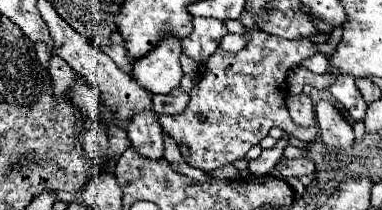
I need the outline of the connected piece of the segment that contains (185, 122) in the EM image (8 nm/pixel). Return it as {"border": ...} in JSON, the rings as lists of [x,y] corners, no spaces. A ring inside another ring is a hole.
{"border":[[[257,31],[257,33],[249,33],[245,35],[247,39],[247,47],[239,53],[223,53],[221,49],[215,51],[205,67],[201,69],[201,79],[199,83],[191,89],[191,99],[189,105],[183,113],[179,115],[159,115],[157,121],[163,129],[163,133],[171,135],[175,139],[177,145],[187,145],[189,147],[189,155],[187,155],[187,165],[189,167],[197,167],[203,171],[213,171],[219,169],[227,163],[233,163],[237,159],[243,159],[247,155],[247,151],[255,145],[261,143],[263,137],[269,135],[269,129],[279,127],[285,133],[311,143],[313,139],[317,139],[317,127],[299,127],[291,121],[287,107],[285,107],[285,93],[287,93],[287,85],[285,85],[285,77],[287,71],[293,69],[297,63],[301,63],[303,59],[311,57],[317,53],[317,45],[311,43],[309,39],[299,39],[299,41],[287,41],[287,39],[279,39],[275,35]],[[199,115],[205,115],[205,121],[199,121]]]}

